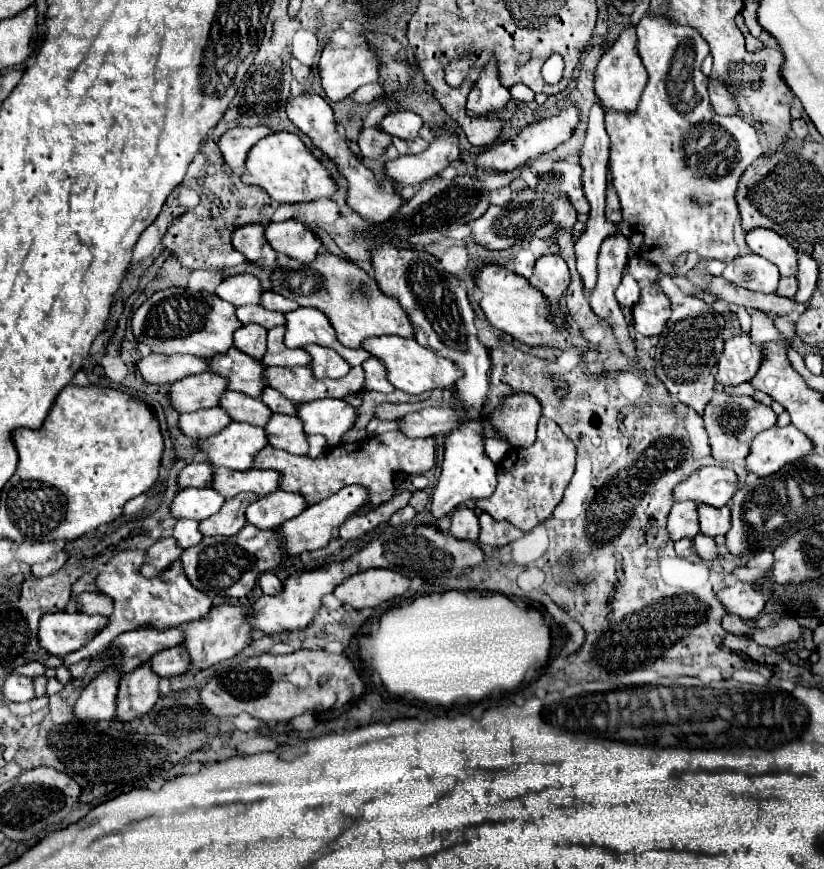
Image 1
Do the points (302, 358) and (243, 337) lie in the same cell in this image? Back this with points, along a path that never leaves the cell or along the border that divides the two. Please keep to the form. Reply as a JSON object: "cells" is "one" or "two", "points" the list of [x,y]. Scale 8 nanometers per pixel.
{"cells":"two","points":[[260,361],[262,360],[262,358],[264,358],[267,350],[268,330]]}

